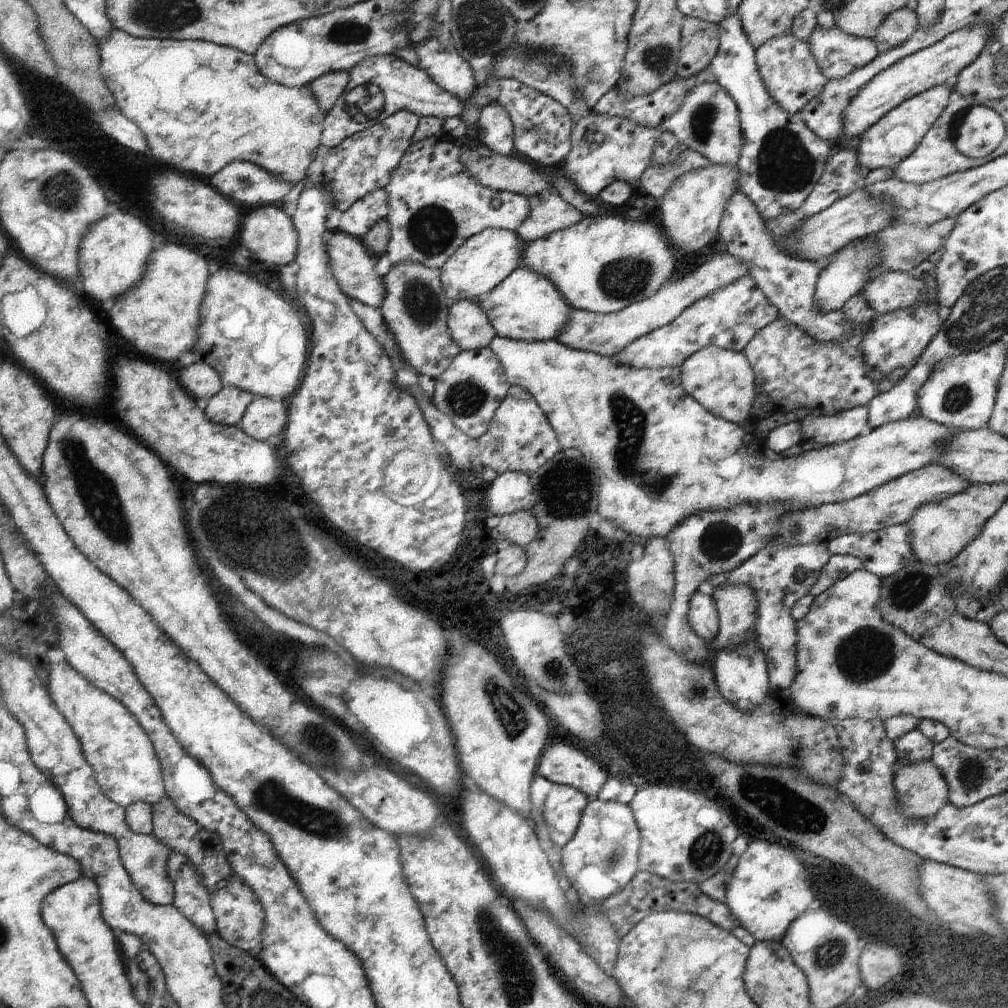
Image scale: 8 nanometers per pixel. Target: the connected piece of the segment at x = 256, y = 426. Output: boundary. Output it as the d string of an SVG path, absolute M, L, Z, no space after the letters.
M255 397L237 424L238 428L256 440L268 441L286 428L289 419L286 405L282 400Z

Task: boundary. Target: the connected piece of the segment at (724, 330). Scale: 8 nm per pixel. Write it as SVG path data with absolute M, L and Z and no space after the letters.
M745 275L694 302L667 326L638 338L614 356L613 360L617 364L636 369L662 369L681 367L692 354L708 346L741 352L762 328L769 326L779 317L776 306L766 299L756 282L749 275Z

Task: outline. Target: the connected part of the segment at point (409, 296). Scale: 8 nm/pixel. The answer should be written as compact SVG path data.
M417 263L392 265L390 272L383 276L386 297L380 308L403 358L418 374L434 380L450 367L462 351L447 330L446 316L453 302L447 299L439 276L440 270Z

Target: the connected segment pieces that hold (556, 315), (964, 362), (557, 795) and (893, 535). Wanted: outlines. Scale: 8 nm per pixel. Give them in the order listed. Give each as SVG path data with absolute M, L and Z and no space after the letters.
M527 267L514 270L499 286L482 294L477 300L495 334L518 341L545 342L556 339L564 331L572 310L550 280Z
M998 340L981 350L940 360L918 392L916 413L950 429L986 429L996 403L1006 350Z
M555 783L544 800L544 823L550 841L558 848L564 847L574 837L584 808L590 798L572 786Z
M905 524L893 525L874 533L849 533L826 541L824 544L832 555L851 555L858 558L863 563L863 569L877 575L880 579L890 577L905 565L916 561Z

